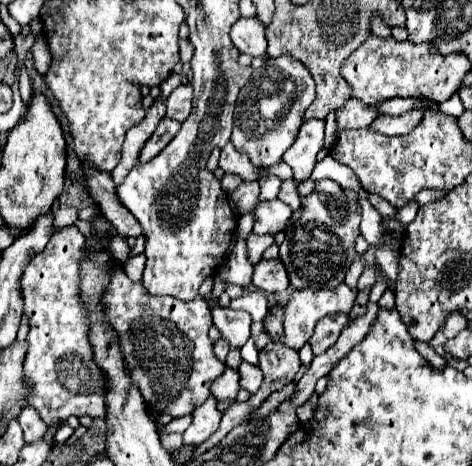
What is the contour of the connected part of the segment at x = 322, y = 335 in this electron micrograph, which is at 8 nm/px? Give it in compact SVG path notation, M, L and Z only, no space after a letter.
M338 314L338 316L328 316L326 320L318 322L318 328L314 330L314 336L310 338L310 346L314 356L326 352L330 346L334 346L334 342L338 340L340 332L350 324L350 316L348 314Z

